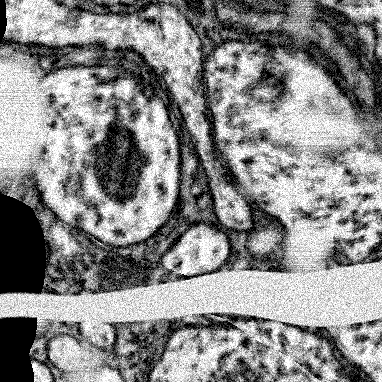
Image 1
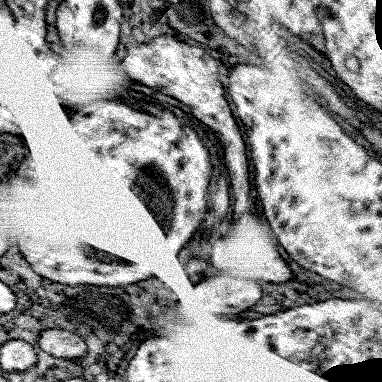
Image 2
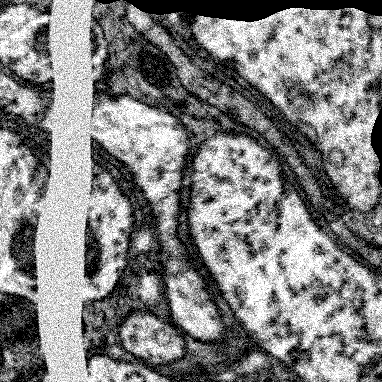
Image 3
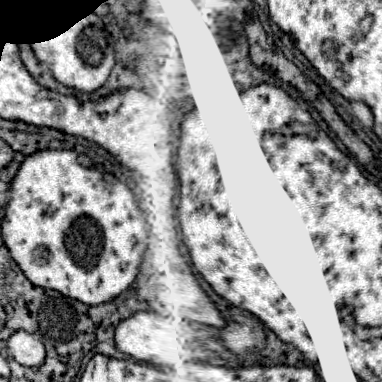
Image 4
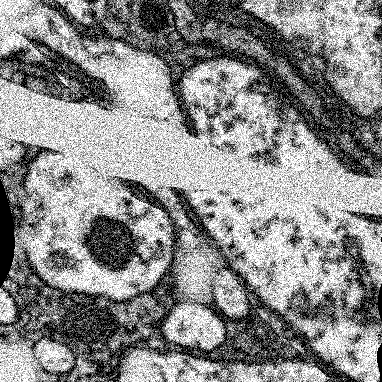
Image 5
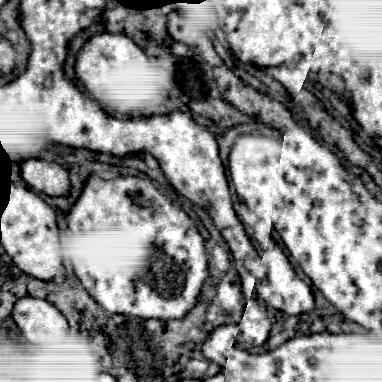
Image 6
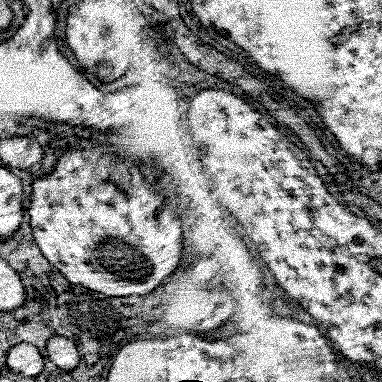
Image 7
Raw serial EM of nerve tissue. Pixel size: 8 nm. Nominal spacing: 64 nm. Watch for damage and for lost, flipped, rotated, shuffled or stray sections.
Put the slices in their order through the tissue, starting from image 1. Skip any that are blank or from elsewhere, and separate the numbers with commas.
1, 4, 5, 3, 2, 7, 6

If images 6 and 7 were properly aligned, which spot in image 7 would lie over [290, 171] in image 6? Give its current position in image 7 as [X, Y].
[246, 152]

